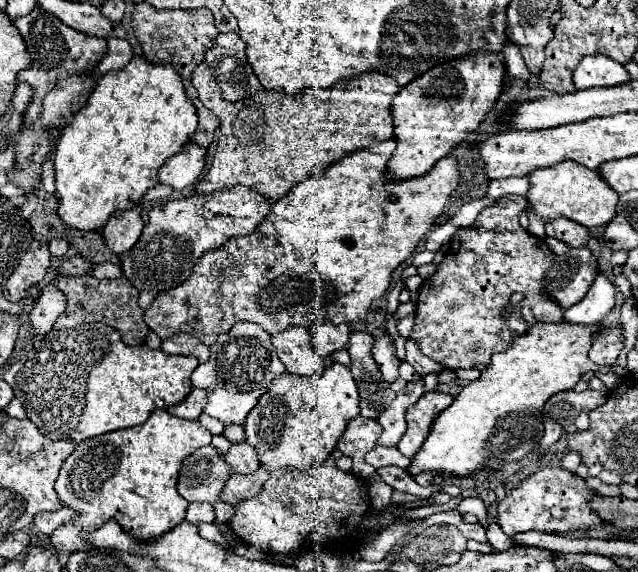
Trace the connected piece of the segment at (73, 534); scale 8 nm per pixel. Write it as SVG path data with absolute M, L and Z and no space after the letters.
M155 410L145 424L123 428L117 432L109 432L105 436L87 438L81 444L77 444L75 452L65 460L61 466L59 478L57 478L57 494L63 502L63 506L69 506L79 512L79 518L71 524L65 524L63 528L55 530L49 536L51 546L57 552L79 552L85 550L85 540L81 538L81 530L93 530L107 522L109 518L115 518L129 534L151 540L173 526L177 526L187 512L185 498L177 492L177 476L183 460L193 454L197 448L211 444L211 432L201 426L199 420L181 420L167 410Z

